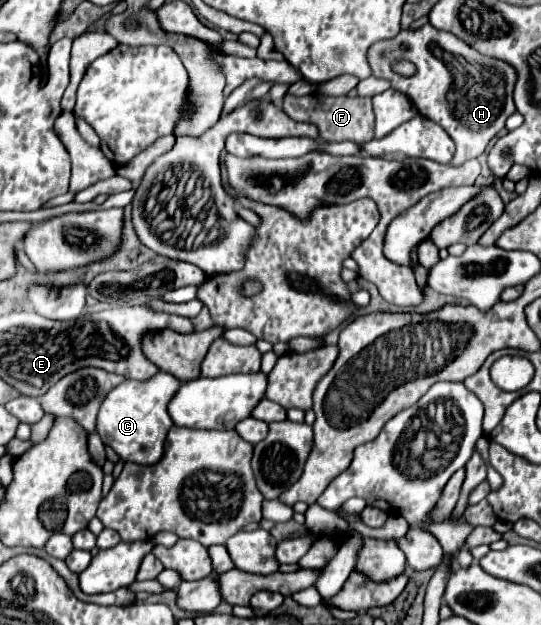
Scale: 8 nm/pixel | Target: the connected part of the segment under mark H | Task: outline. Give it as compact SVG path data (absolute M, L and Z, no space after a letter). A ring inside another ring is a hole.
M431 24L413 32L401 30L395 38L373 44L369 50L369 64L373 66L373 76L389 80L395 90L413 100L421 116L445 128L455 142L451 166L459 166L483 154L491 138L497 136L505 120L517 110L513 102L513 88L517 82L515 68L503 60L477 52L455 34L437 30ZM395 60L411 60L417 66L417 74L411 78L395 74L391 70Z

